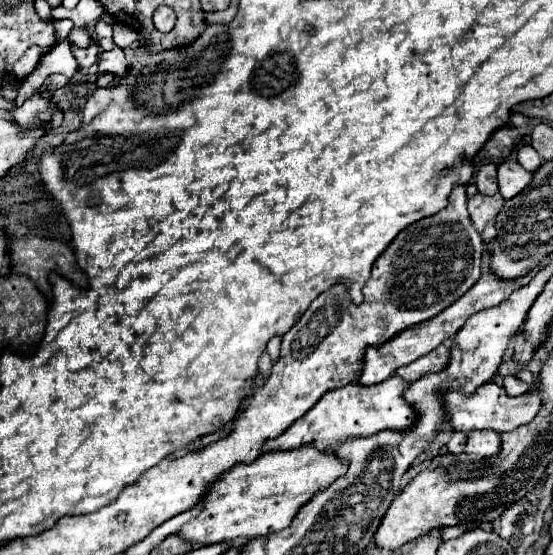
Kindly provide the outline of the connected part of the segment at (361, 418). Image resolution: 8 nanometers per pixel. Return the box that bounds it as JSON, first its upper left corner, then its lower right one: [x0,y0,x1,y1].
[262,377,414,451]

